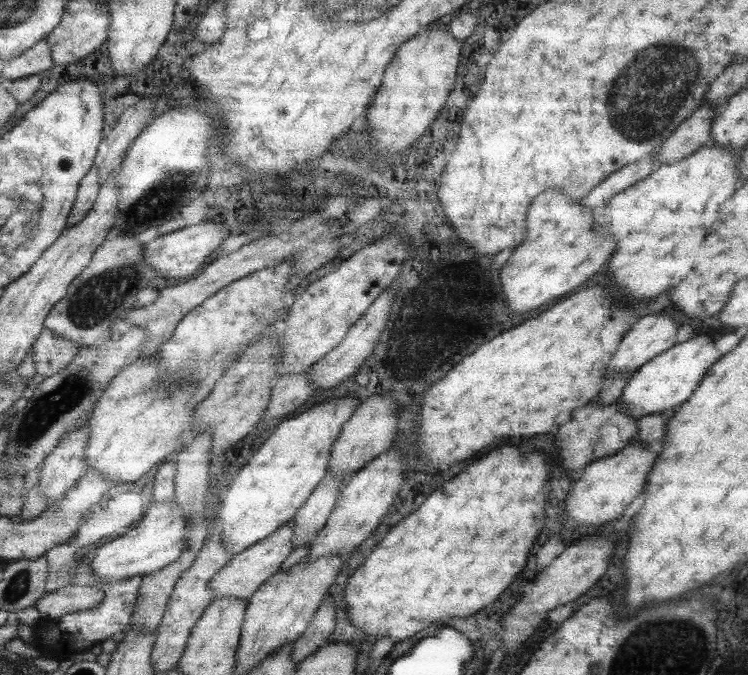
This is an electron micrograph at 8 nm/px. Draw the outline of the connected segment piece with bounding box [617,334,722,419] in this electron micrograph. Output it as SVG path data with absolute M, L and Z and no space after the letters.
M702 334L682 343L675 343L672 348L654 356L630 377L622 395L617 399L617 404L622 406L621 410L626 415L633 416L634 419L674 412L676 408L693 397L710 368L721 360L722 354L715 347L715 342L708 334Z

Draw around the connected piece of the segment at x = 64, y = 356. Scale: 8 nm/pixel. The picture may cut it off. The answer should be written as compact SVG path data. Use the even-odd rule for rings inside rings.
M46 327L37 339L33 352L37 372L47 377L60 374L76 360L81 348L78 342L62 338L56 330Z

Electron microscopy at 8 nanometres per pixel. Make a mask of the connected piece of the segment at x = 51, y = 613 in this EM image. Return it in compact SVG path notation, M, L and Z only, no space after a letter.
M72 585L59 588L57 591L47 594L36 604L42 617L58 620L68 614L80 610L92 610L106 600L104 588L88 587L84 585Z

